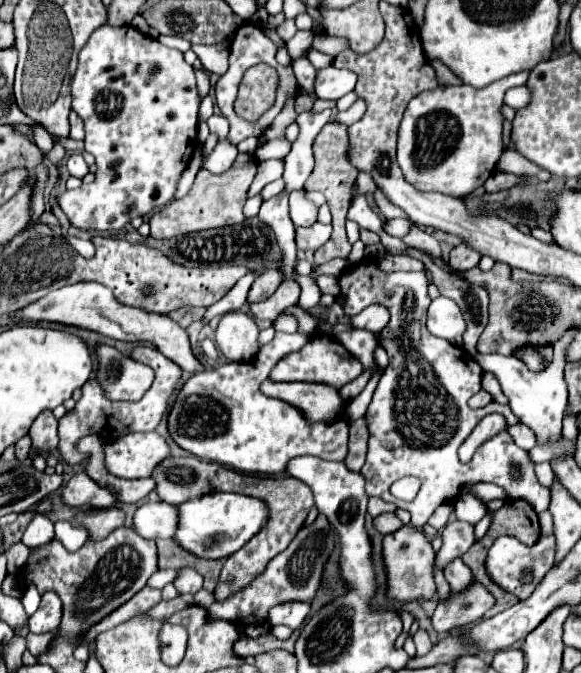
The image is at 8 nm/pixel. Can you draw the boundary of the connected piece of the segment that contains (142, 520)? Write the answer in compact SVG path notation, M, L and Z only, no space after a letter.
M144 503L136 509L132 529L144 539L170 539L176 531L178 509L170 503Z

